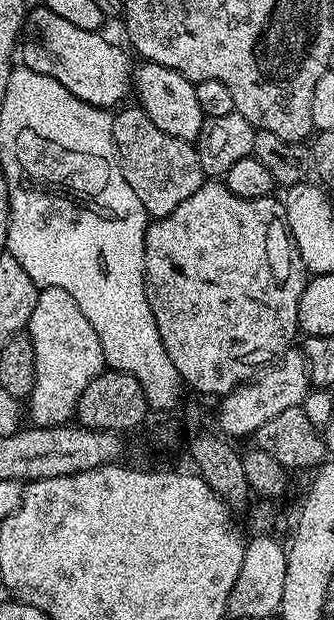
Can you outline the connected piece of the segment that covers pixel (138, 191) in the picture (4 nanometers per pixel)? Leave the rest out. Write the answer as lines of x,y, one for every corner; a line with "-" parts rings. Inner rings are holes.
122,107
113,118
117,161
123,170
123,178
127,178
139,202
143,202
143,210
153,218
169,216
179,202
187,202
187,198
206,183
205,171
199,166
199,154
190,141
171,138
171,134
159,130
159,126
147,118
142,108
132,107

